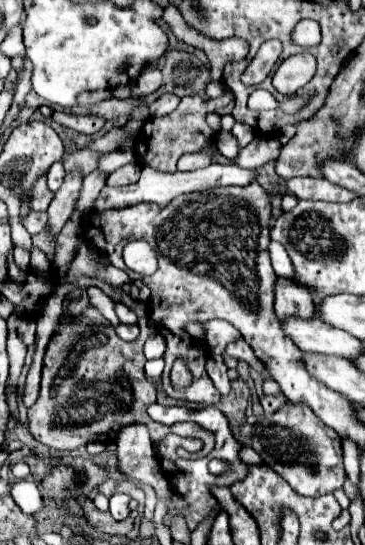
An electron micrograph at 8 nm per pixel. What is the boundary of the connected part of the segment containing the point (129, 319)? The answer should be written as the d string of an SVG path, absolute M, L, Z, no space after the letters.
M115 302L115 312L123 324L137 324L137 314L127 308L123 302Z

